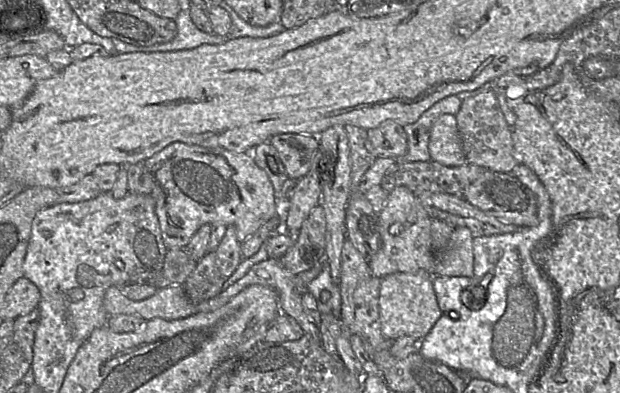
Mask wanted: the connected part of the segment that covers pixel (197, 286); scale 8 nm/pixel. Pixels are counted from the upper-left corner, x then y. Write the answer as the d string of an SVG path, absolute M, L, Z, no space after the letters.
M227 226L218 247L196 262L194 271L183 285L186 295L197 302L216 297L226 288L227 279L241 261L241 244L236 231L233 226Z

